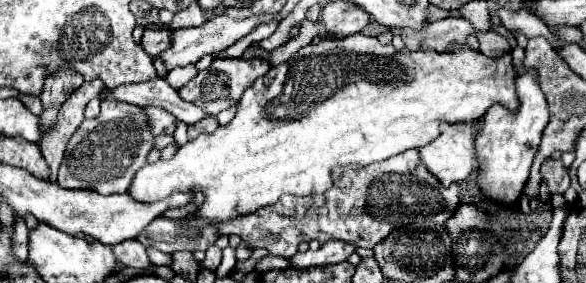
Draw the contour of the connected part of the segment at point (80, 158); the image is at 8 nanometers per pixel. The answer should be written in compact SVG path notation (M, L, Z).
M103 100L101 114L95 120L83 120L71 136L59 172L67 172L67 178L77 178L77 188L99 190L99 194L123 194L129 190L135 172L145 164L151 146L153 134L139 106Z

